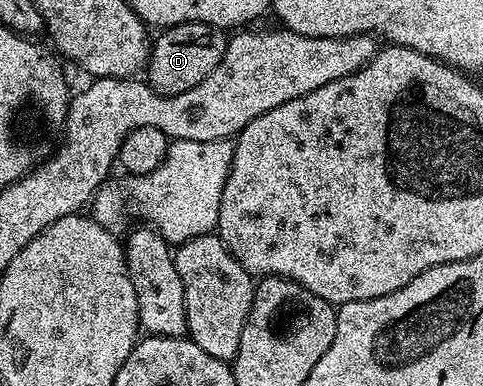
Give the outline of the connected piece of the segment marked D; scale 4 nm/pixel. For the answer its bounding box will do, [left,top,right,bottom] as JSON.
[147,21,226,97]

